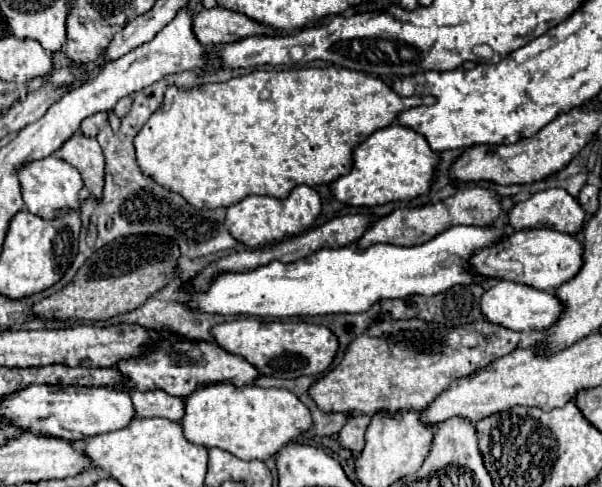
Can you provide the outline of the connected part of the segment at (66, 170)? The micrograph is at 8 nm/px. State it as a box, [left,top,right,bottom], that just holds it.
[18,156,84,220]

